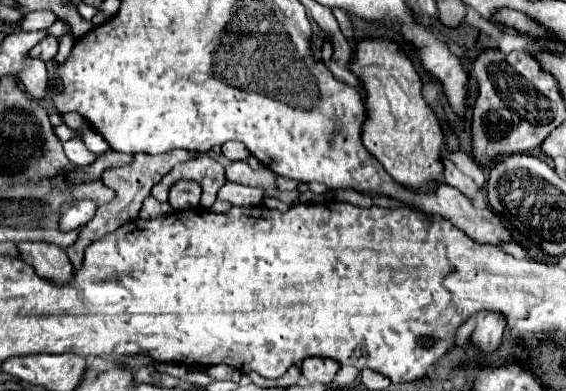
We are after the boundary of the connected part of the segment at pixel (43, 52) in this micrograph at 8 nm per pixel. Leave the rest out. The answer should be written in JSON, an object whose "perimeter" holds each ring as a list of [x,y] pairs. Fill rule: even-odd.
{"perimeter":[[[47,35],[29,51],[29,55],[33,55],[35,59],[41,59],[41,61],[51,61],[57,55],[57,39]]]}

